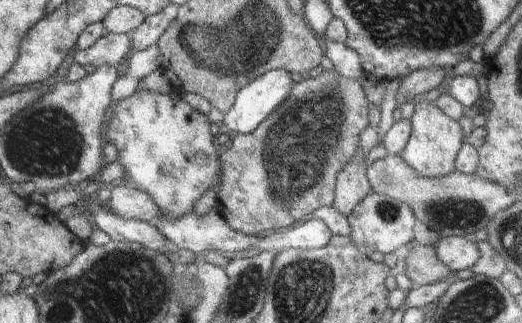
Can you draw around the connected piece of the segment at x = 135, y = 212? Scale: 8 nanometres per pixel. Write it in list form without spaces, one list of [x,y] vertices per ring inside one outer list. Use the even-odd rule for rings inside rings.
[[[130,184],[110,186],[111,198],[107,208],[124,219],[136,219],[145,223],[157,220],[162,214],[157,203],[145,191]]]

